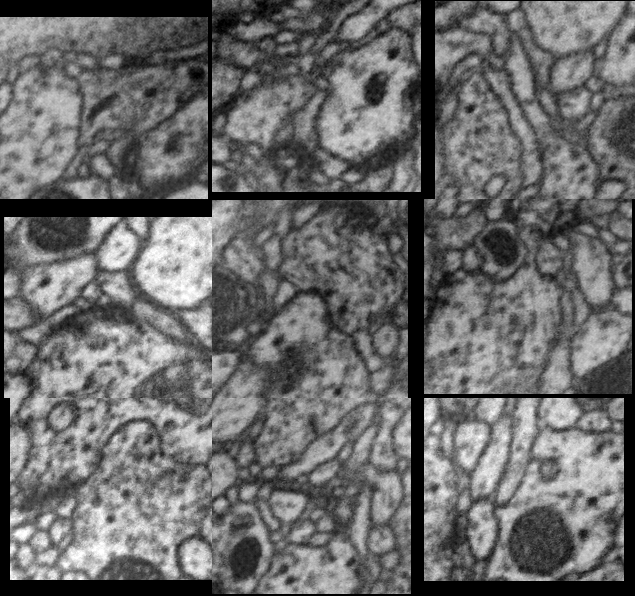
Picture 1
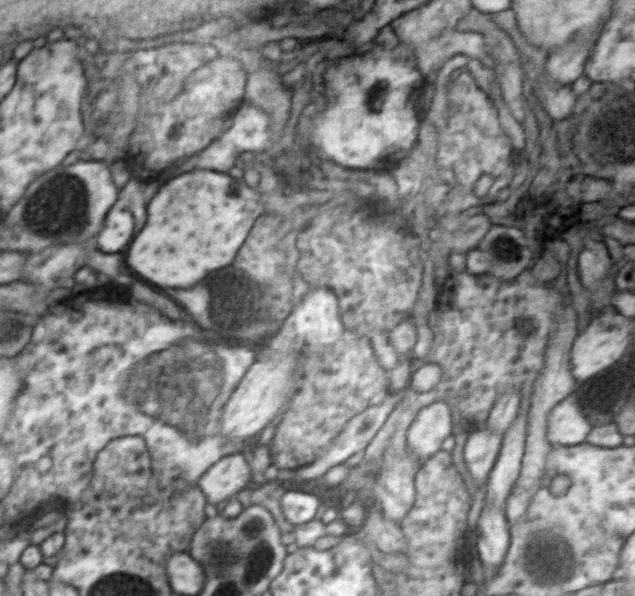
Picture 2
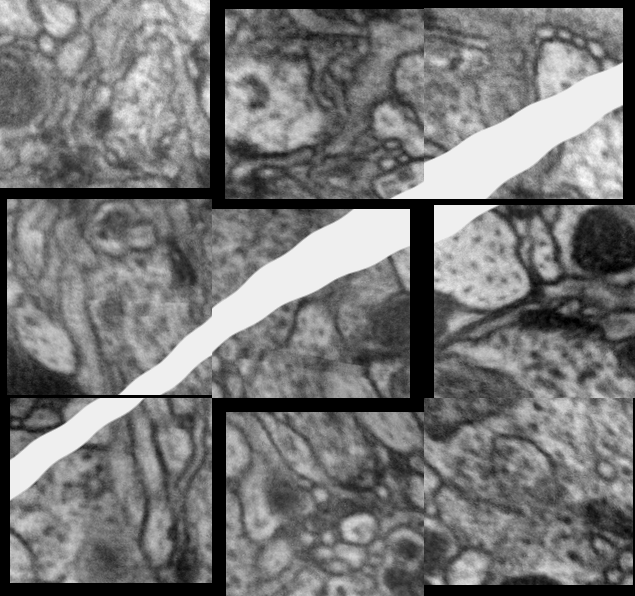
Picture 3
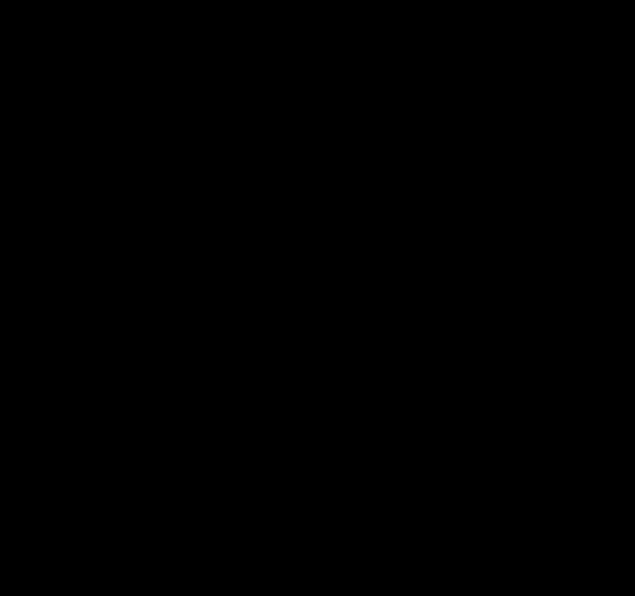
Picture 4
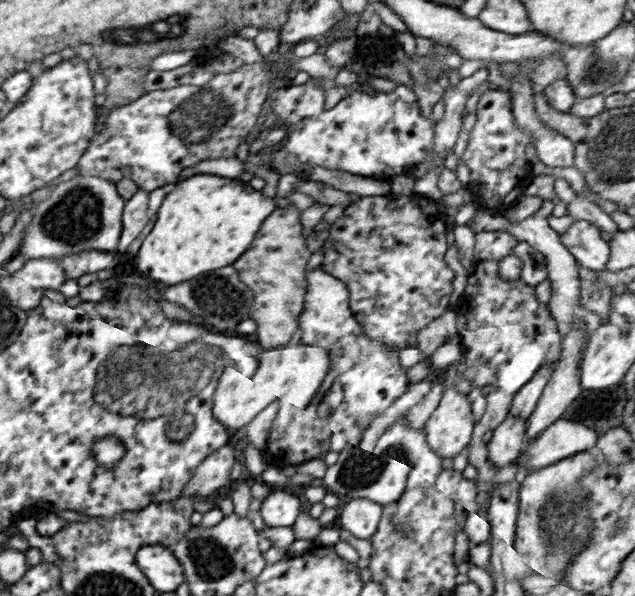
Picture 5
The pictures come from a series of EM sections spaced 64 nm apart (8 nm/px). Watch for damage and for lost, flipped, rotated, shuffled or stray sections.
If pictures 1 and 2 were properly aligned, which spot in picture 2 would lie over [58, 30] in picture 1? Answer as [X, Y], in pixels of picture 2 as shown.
[62, 13]

